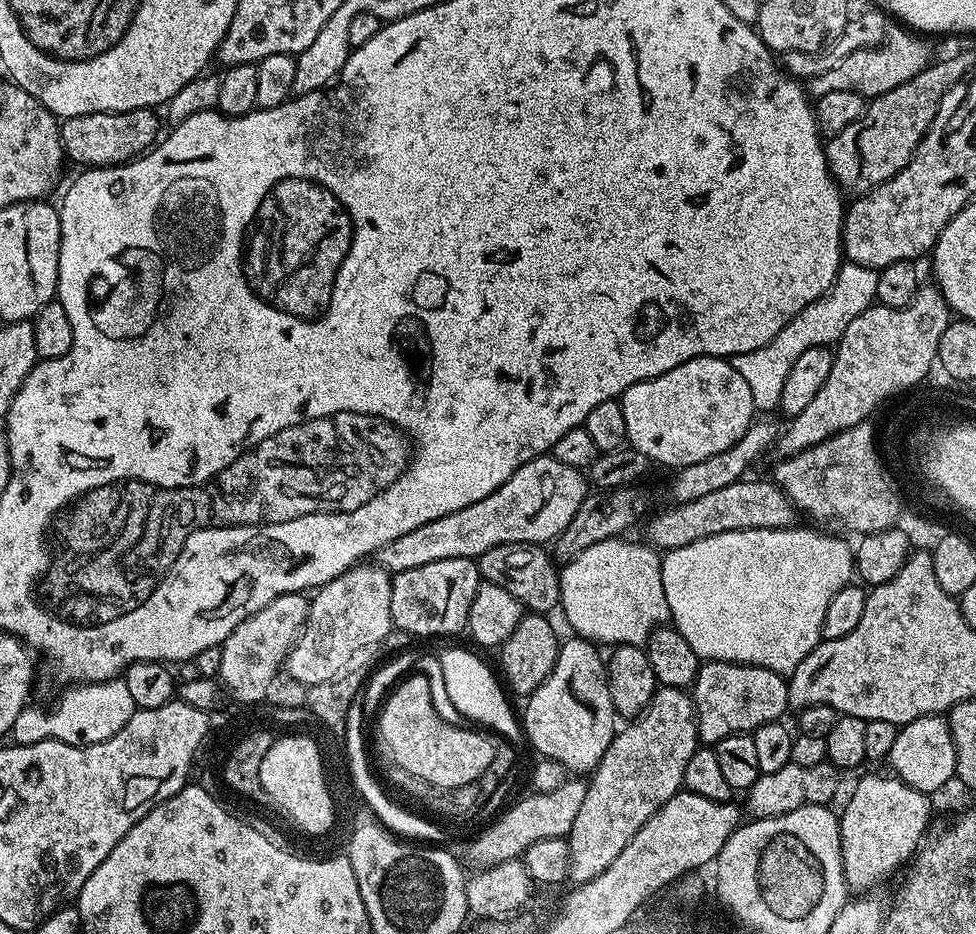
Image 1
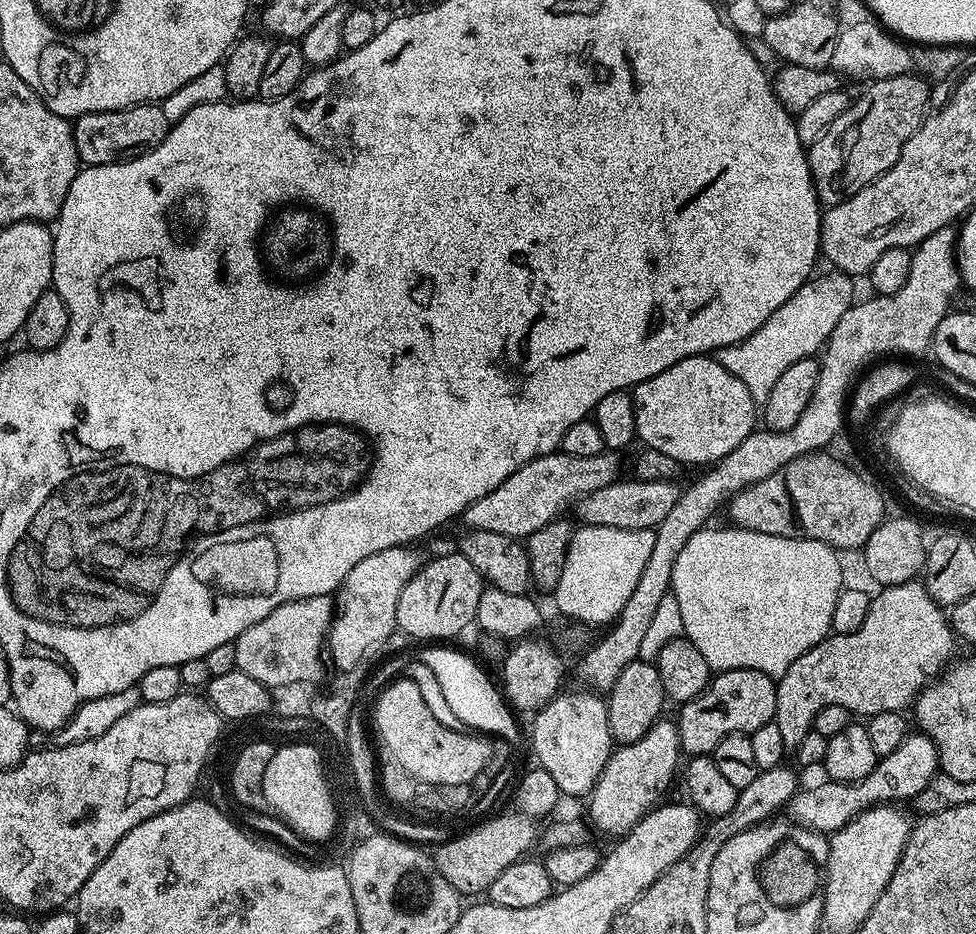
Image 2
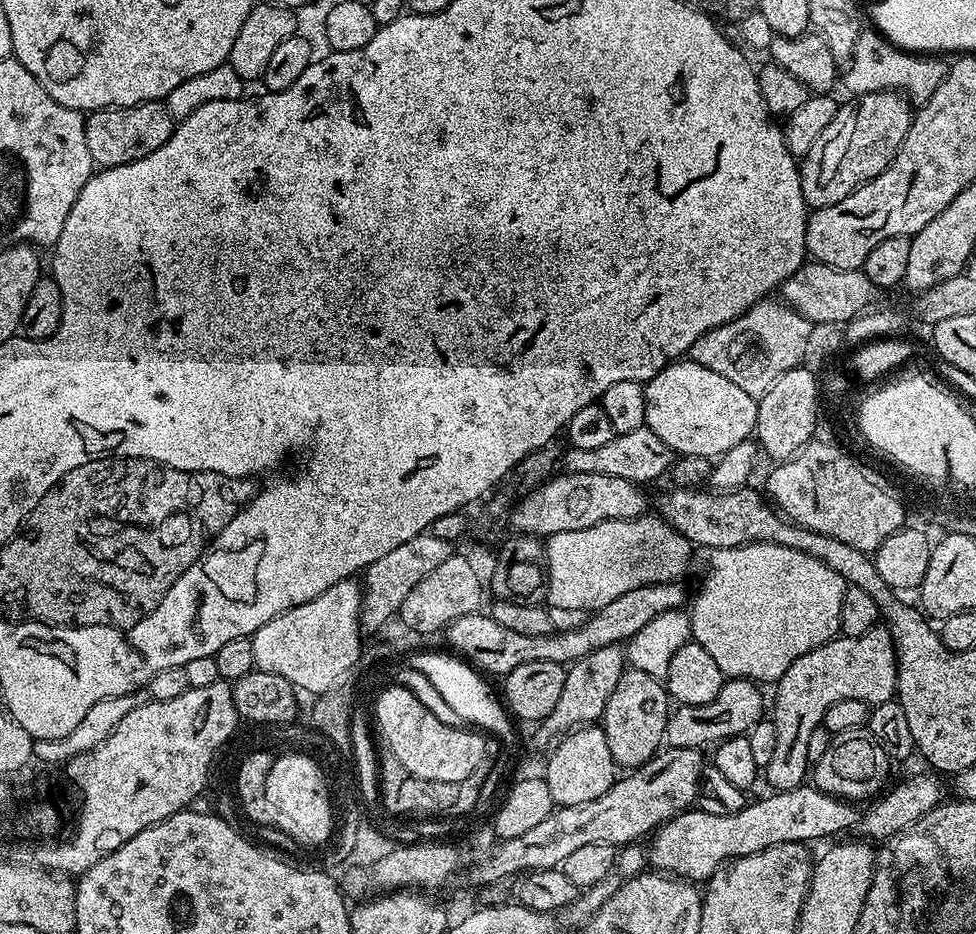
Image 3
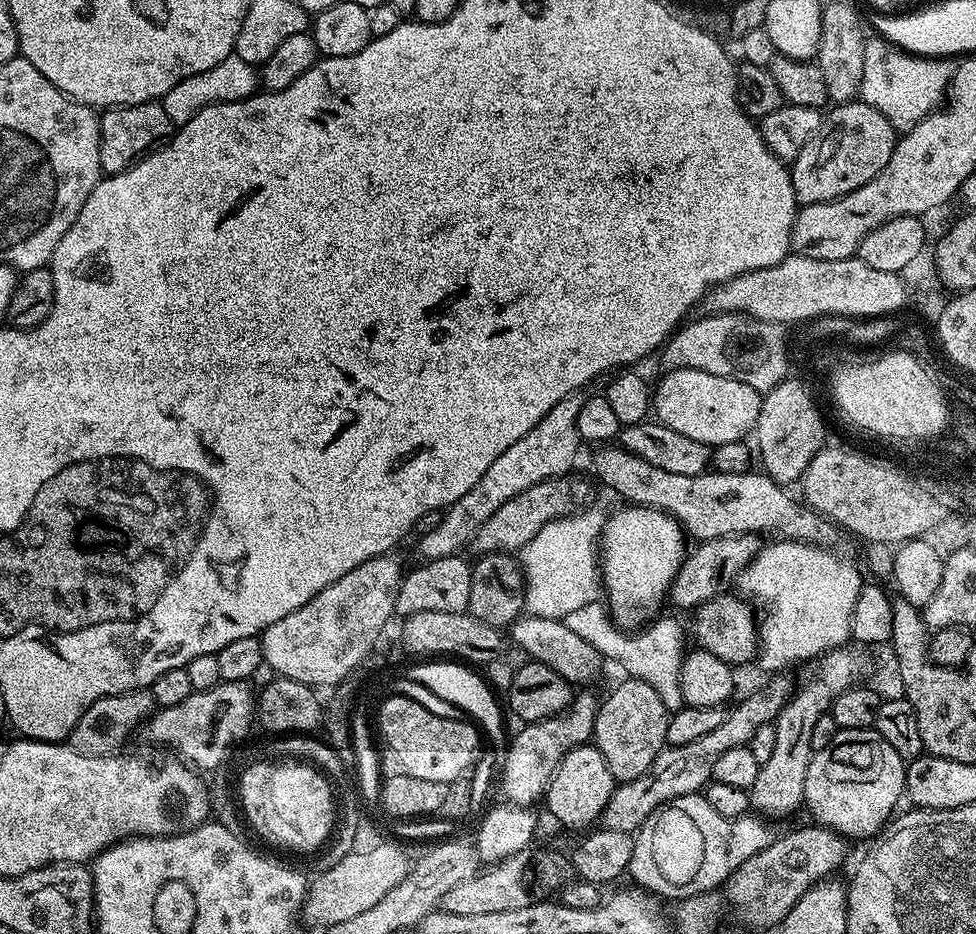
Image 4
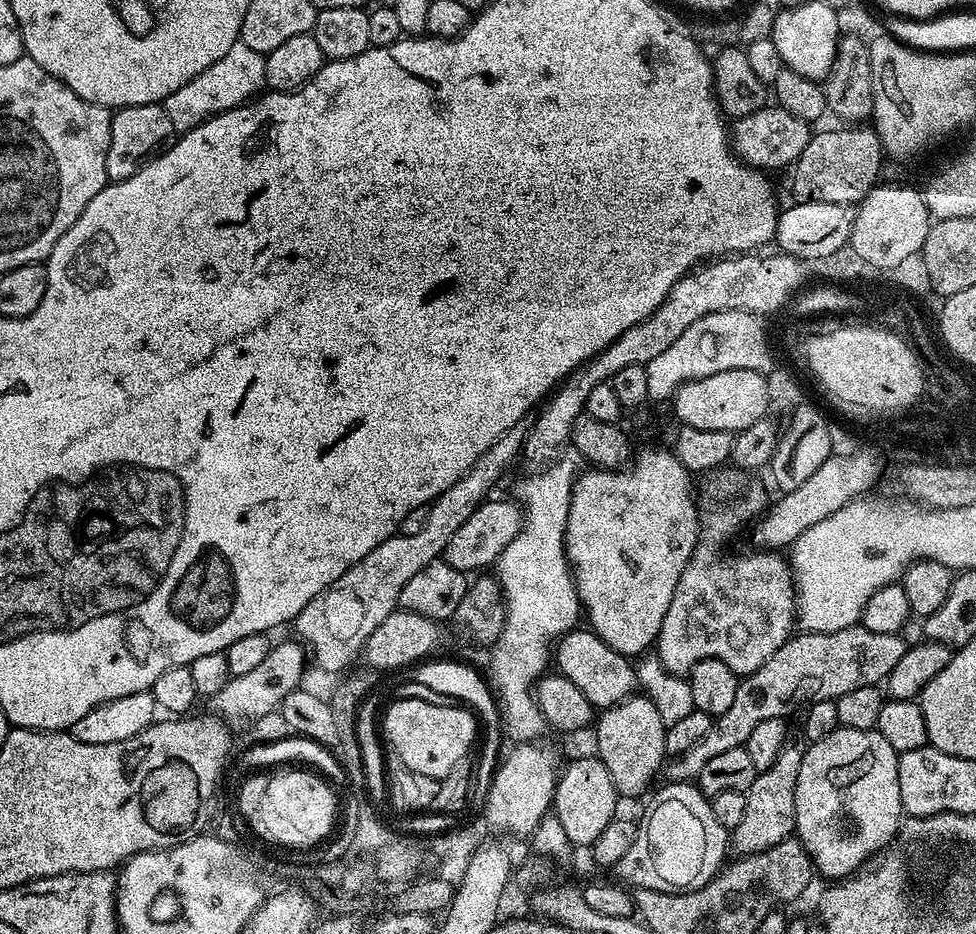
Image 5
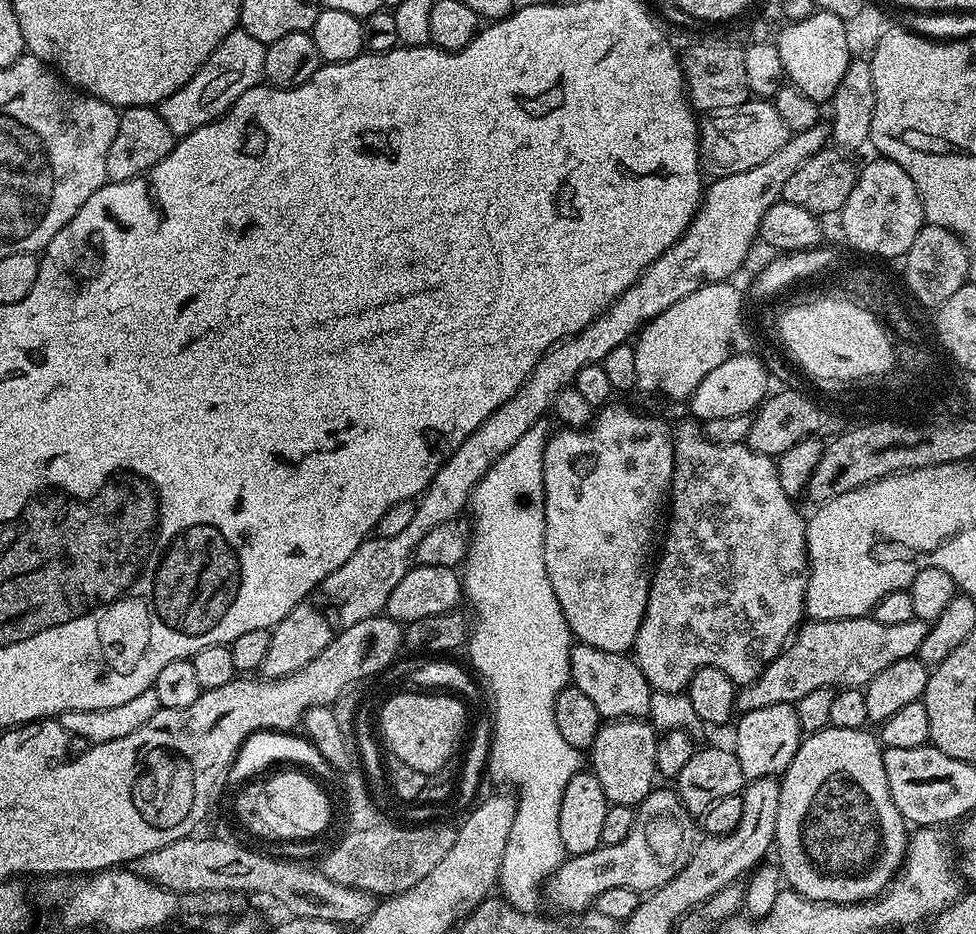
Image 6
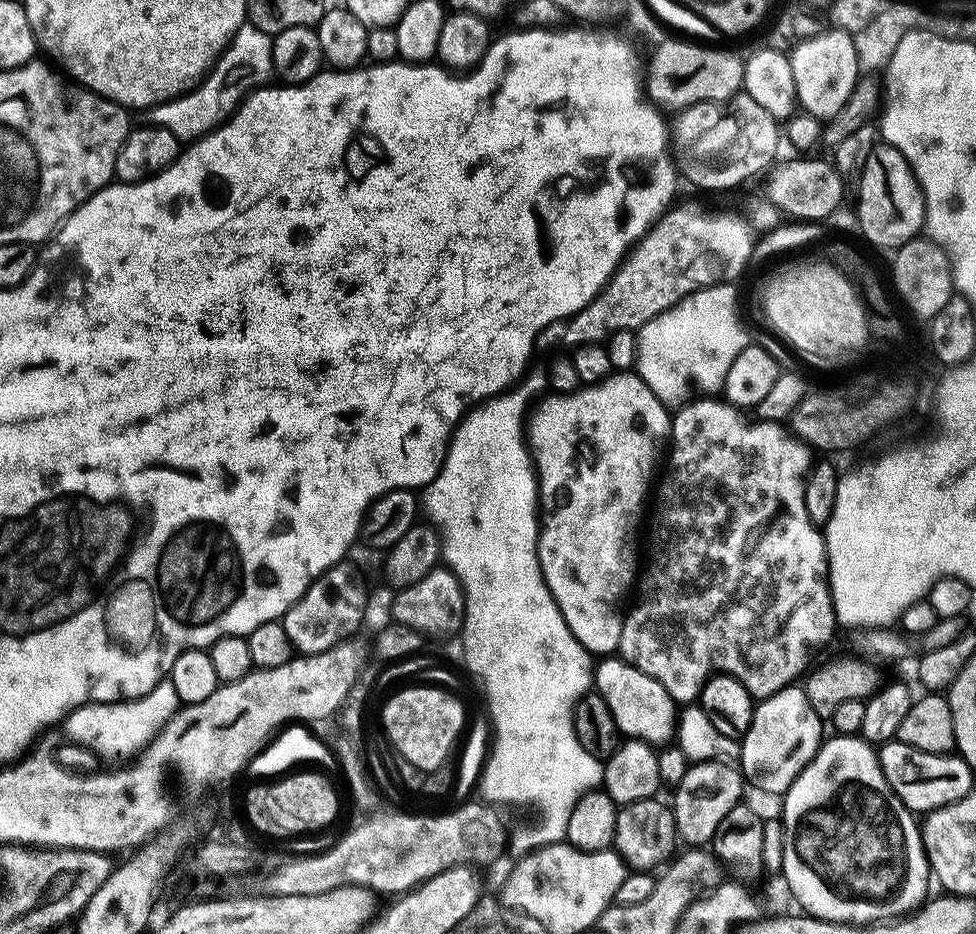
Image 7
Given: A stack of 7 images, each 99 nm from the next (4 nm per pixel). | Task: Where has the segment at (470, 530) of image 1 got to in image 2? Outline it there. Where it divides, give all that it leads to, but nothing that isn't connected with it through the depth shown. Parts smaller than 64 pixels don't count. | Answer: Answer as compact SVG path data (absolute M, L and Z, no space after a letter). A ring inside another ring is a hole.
M605 450L594 454L594 458L574 458L562 451L551 452L545 456L535 456L529 464L523 464L518 471L510 474L490 494L478 498L464 513L462 520L468 523L469 529L490 530L494 534L506 534L513 538L527 538L534 534L534 530L542 530L542 526L557 519L564 507L575 505L580 497L590 494L594 490L602 490L616 480L621 479L620 472L621 453L616 450Z

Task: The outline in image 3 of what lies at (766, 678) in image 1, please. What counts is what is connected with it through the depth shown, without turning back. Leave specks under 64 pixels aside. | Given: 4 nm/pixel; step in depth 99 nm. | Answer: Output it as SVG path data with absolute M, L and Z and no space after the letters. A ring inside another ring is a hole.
M725 679L722 690L711 702L702 702L702 706L682 704L671 709L666 722L663 743L670 748L707 749L731 736L742 736L752 729L759 720L765 719L766 700L760 693L761 685L750 679Z

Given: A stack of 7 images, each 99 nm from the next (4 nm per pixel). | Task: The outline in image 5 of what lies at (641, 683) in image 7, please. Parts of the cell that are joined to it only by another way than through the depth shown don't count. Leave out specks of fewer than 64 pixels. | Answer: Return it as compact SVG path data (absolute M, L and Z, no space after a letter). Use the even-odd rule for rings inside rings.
M573 630L561 636L554 644L554 664L559 675L570 678L596 710L605 710L622 703L637 691L636 669L629 657L615 652L591 630Z

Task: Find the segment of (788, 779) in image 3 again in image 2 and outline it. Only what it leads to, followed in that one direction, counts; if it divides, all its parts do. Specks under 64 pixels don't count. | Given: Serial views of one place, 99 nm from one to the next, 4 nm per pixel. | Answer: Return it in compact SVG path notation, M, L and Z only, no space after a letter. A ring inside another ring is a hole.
M914 579L898 586L890 586L889 588L881 587L873 595L870 614L866 614L866 622L862 622L862 626L858 626L858 630L854 630L854 634L828 635L822 642L818 642L818 646L814 646L809 652L802 654L802 658L798 658L798 662L794 662L794 666L790 666L790 670L786 670L786 674L782 674L776 680L776 718L774 723L778 726L778 731L782 733L782 742L785 749L794 750L798 746L798 742L802 742L802 738L806 738L806 734L812 731L812 723L818 714L818 710L822 710L822 706L846 706L848 712L855 714L857 717L861 716L860 718L867 718L883 712L904 712L907 709L907 704L909 707L916 697L945 668L949 667L950 661L957 655L957 653L955 654L956 647L958 647L958 641L952 632L952 625L948 622L945 609L937 604L934 598L930 598L927 588L924 587L919 579Z

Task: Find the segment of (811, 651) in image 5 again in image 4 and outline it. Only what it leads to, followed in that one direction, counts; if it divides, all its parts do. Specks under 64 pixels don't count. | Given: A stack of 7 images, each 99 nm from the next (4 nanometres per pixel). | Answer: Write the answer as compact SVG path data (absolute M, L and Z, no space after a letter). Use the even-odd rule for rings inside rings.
M776 674L760 693L752 692L733 712L724 717L722 726L710 730L698 738L698 742L686 742L686 746L665 746L653 764L644 774L632 781L617 783L610 794L610 802L604 808L603 827L619 832L635 833L646 822L646 818L656 808L665 807L669 802L679 801L686 796L703 793L712 780L714 762L718 762L718 754L726 754L726 750L745 747L758 731L758 726L770 724L782 710L782 706L792 697L794 683L788 674Z

